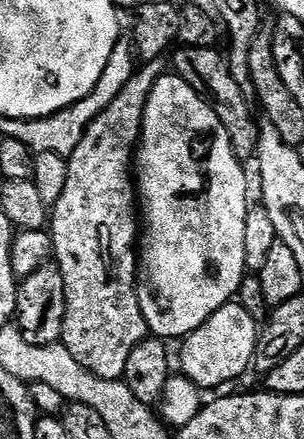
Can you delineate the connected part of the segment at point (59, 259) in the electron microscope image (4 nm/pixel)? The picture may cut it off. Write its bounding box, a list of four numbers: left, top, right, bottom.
[49,59,165,381]

